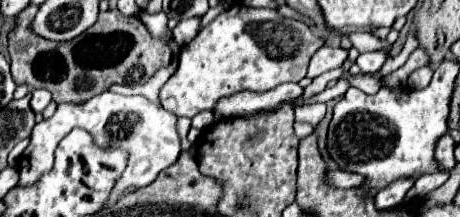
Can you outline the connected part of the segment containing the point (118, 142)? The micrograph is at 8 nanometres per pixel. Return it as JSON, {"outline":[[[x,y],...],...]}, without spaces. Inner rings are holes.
{"outline":[[[103,92],[87,100],[85,104],[59,104],[57,112],[49,120],[41,120],[39,124],[35,124],[31,132],[31,144],[19,158],[19,176],[21,176],[19,184],[35,184],[35,180],[43,172],[47,172],[47,168],[51,168],[57,144],[75,126],[91,132],[91,136],[95,136],[95,144],[111,144],[115,148],[121,146],[131,152],[129,164],[115,188],[113,200],[117,200],[131,186],[133,190],[149,186],[159,176],[159,172],[175,164],[181,154],[177,116],[173,112],[165,110],[161,104],[151,102],[143,96],[121,96],[113,92]]]}

